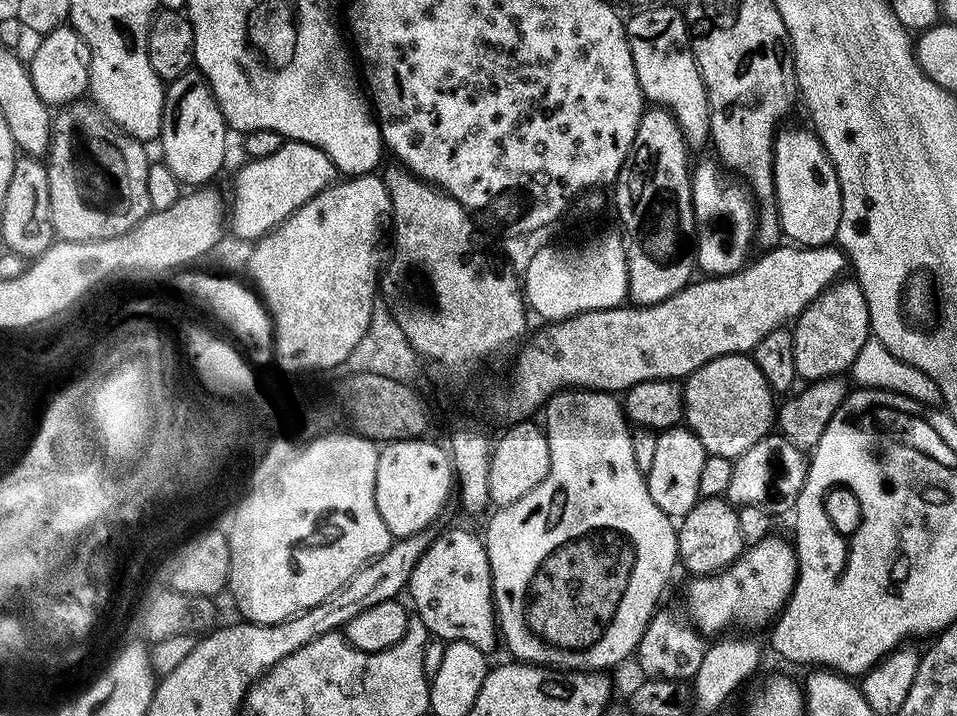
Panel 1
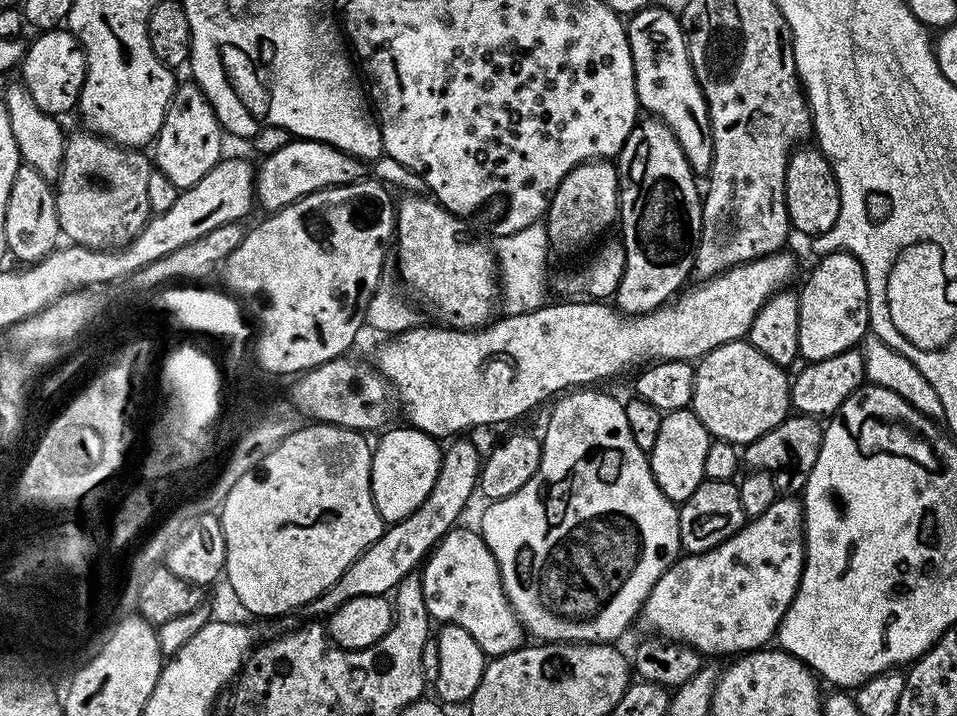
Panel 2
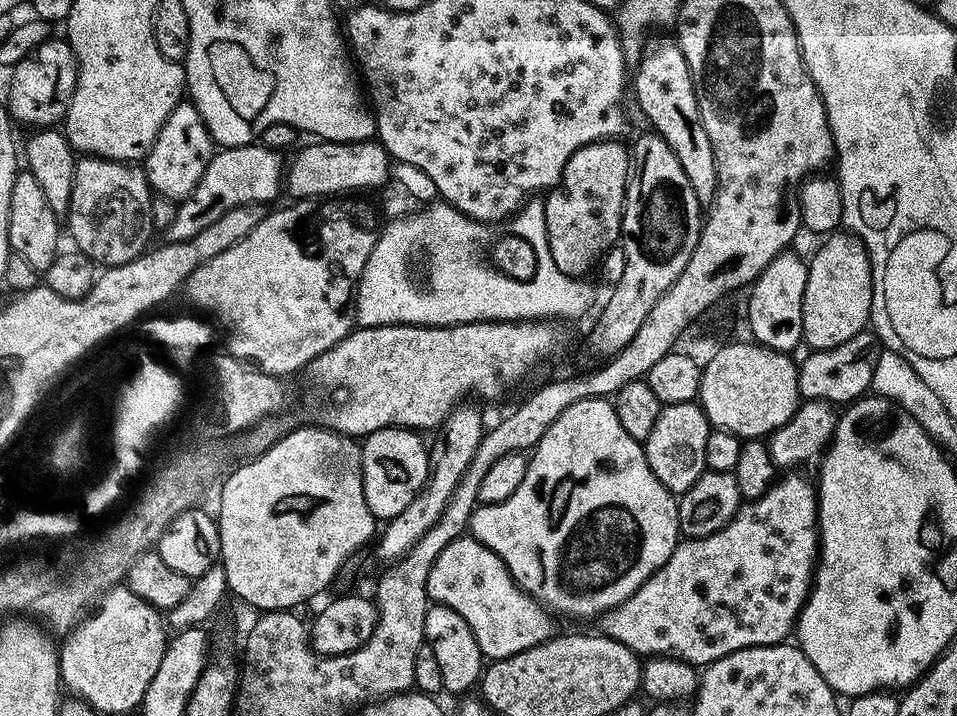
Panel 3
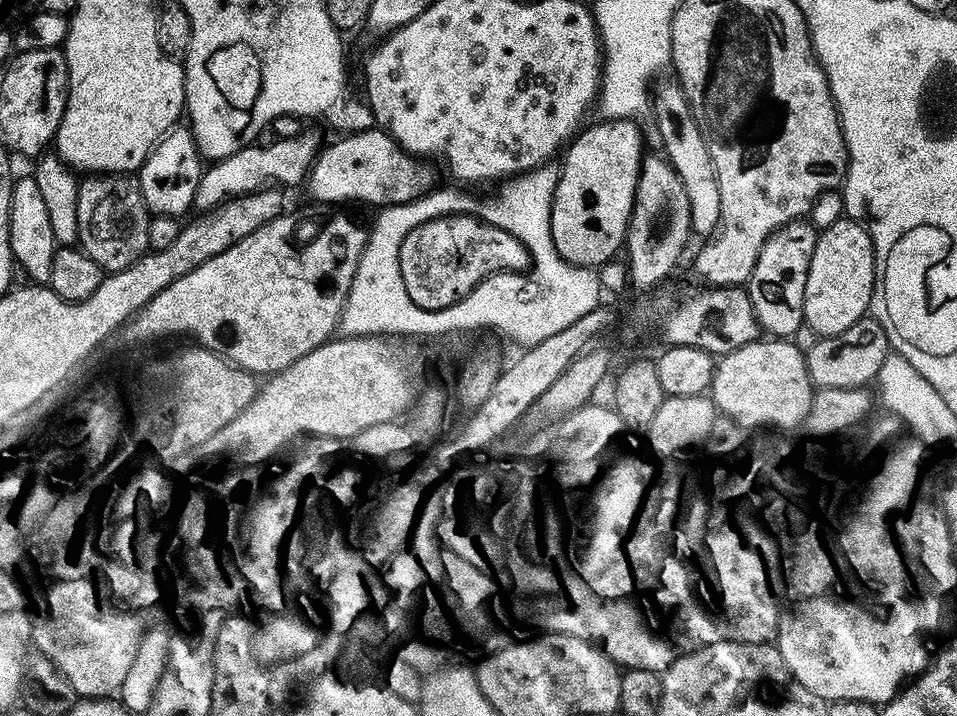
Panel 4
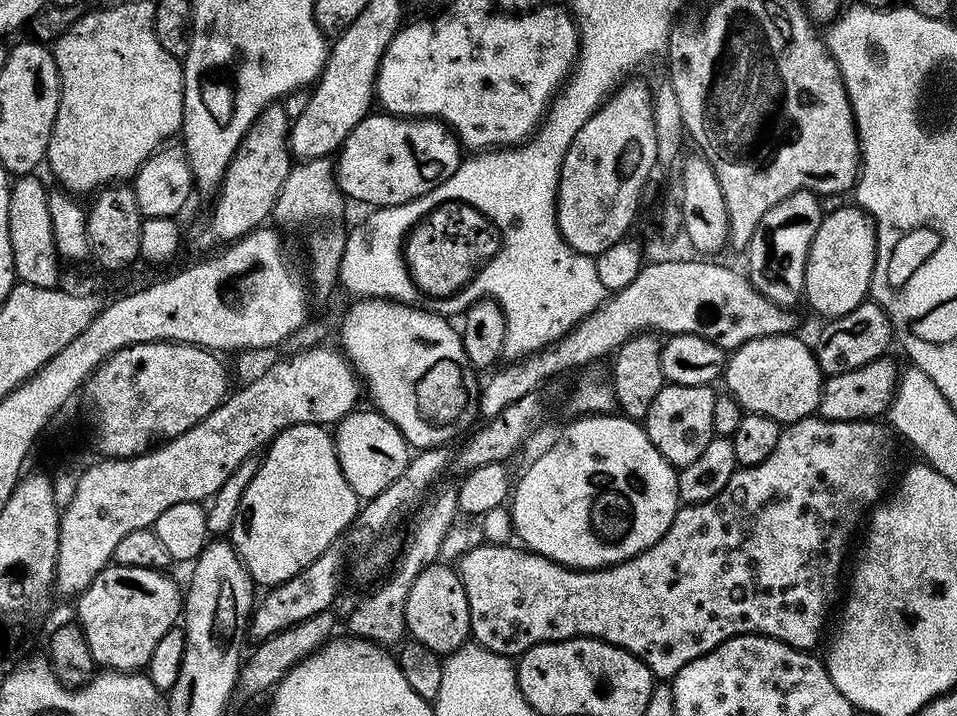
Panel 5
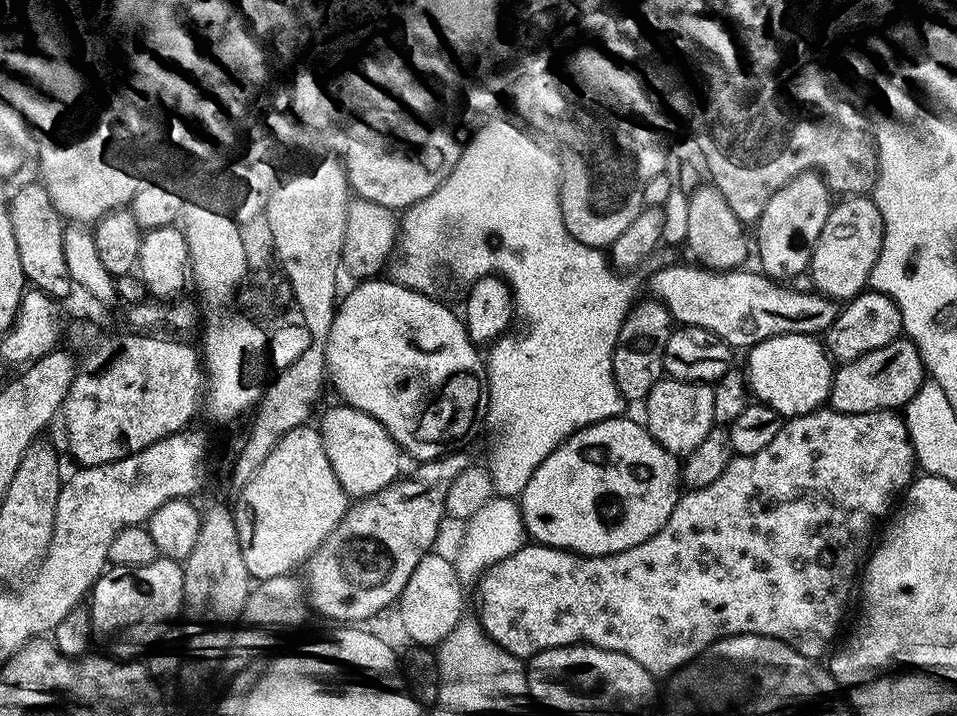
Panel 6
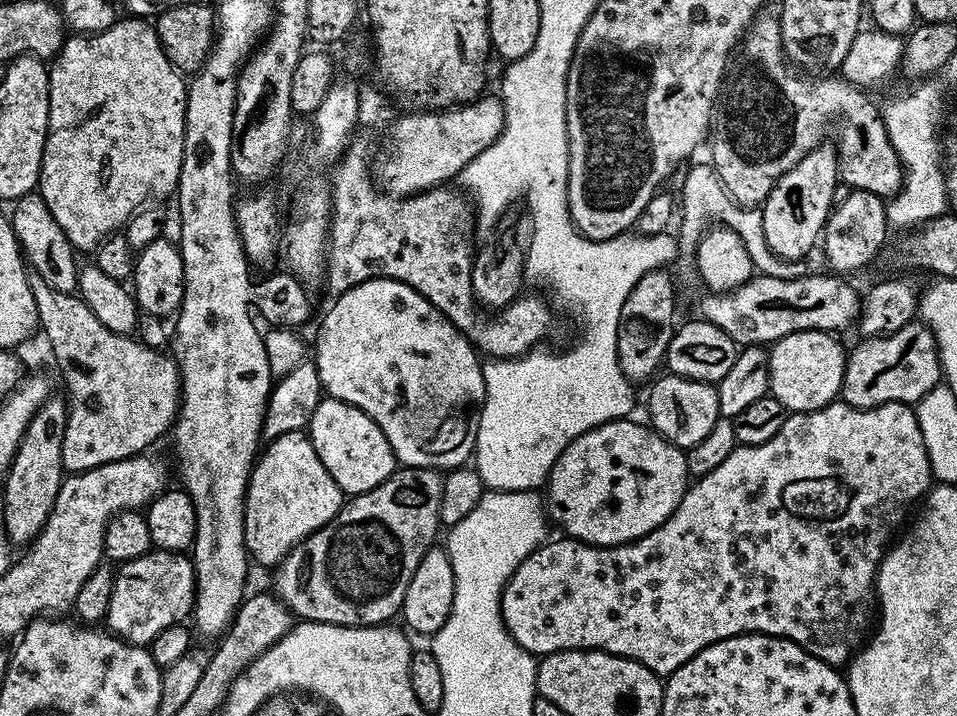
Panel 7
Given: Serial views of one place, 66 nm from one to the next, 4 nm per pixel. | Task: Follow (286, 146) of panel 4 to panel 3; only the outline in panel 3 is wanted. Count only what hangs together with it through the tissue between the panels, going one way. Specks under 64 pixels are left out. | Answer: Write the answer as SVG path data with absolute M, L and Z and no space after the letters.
M257 142L219 149L213 153L192 192L179 201L174 222L166 230L167 237L174 241L186 241L231 209L242 205L268 204L282 192L283 180L283 155L272 148Z

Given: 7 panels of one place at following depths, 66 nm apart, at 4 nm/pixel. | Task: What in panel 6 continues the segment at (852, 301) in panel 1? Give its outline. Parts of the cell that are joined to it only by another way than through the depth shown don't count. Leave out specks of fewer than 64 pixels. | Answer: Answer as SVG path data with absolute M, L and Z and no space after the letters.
M845 195L841 204L833 203L828 209L826 226L822 226L822 234L818 234L818 242L812 251L812 260L808 264L808 272L812 276L811 287L821 296L835 302L847 302L869 287L868 279L874 270L874 262L878 262L878 254L884 241L884 219L871 195Z

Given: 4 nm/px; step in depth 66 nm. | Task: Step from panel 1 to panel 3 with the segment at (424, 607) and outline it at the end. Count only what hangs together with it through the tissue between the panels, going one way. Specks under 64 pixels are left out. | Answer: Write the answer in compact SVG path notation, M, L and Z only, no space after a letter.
M468 534L450 542L450 546L446 546L442 554L438 554L438 562L430 566L428 599L437 604L450 606L458 610L462 618L466 618L466 626L470 626L481 654L489 661L510 658L522 650L538 646L543 640L551 640L554 635L551 620L553 617L549 615L545 607L516 585L516 579L512 577L510 570L502 562L502 558L494 554L494 550L490 550L482 542L473 540Z

